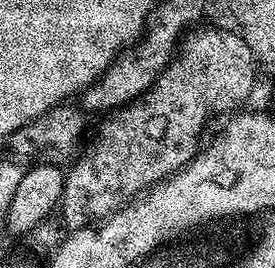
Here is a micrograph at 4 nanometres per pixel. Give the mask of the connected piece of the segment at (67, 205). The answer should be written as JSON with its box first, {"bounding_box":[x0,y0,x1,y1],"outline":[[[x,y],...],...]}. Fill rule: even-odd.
{"bounding_box":[59,31,259,229],"outline":[[[197,31],[184,37],[179,55],[170,60],[165,73],[144,96],[102,119],[105,121],[93,145],[88,145],[87,151],[65,172],[59,216],[65,219],[66,229],[96,225],[190,164],[202,147],[201,131],[213,112],[232,113],[252,94],[259,65],[253,59],[251,46],[236,31]]]}

